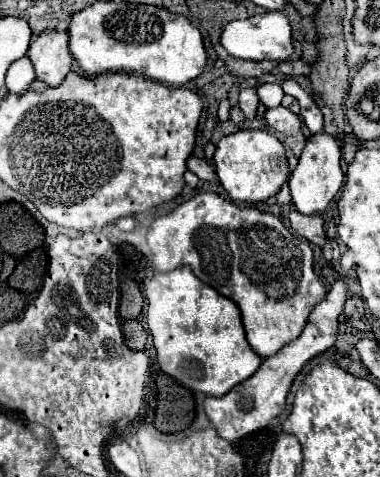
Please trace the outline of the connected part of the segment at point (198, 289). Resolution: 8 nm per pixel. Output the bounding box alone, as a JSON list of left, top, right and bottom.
[145,266,263,396]

